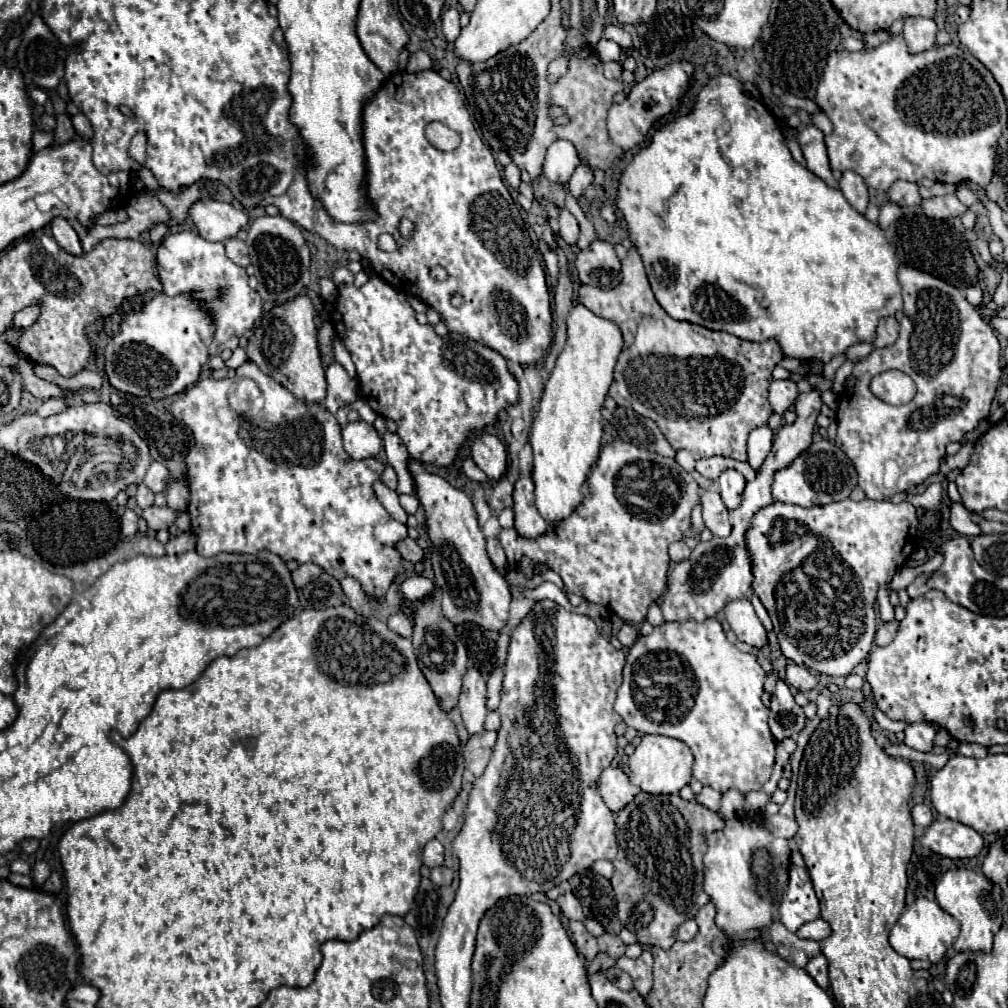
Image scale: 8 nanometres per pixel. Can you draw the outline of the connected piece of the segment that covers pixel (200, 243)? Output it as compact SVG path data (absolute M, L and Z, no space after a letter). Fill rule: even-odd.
M178 232L178 234L170 234L162 240L160 248L158 248L158 276L160 282L164 286L164 292L168 296L172 294L180 294L180 292L194 292L196 298L200 298L202 302L206 302L206 306L214 312L216 316L216 340L210 346L210 354L220 354L220 350L226 346L226 342L232 336L242 336L246 330L252 328L252 324L260 318L262 314L262 298L256 290L252 290L248 286L248 274L244 268L236 266L224 252L224 244L220 242L208 242L204 240L200 234L196 232Z

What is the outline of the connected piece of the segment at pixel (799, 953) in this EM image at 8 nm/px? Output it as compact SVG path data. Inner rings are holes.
M774 922L768 928L768 936L774 942L776 952L800 968L804 968L810 958L820 954L820 944L816 940L798 938L794 932L788 932L782 922Z

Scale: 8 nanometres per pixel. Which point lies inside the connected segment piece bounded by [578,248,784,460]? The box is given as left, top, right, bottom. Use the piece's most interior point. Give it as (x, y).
(722, 394)

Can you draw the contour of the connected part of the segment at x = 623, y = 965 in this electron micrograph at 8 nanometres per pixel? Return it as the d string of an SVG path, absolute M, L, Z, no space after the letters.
M646 948L640 958L630 960L626 956L618 958L616 966L624 972L628 972L634 980L634 990L646 998L652 992L652 952Z

